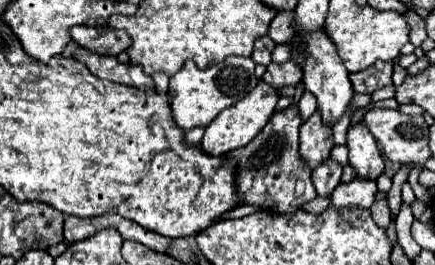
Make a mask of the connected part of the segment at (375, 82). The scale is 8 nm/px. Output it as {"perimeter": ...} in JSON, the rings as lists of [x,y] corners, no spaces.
{"perimeter":[[[375,62],[367,70],[349,74],[349,80],[355,92],[373,94],[375,90],[391,84],[391,74],[393,74],[393,62]]]}

